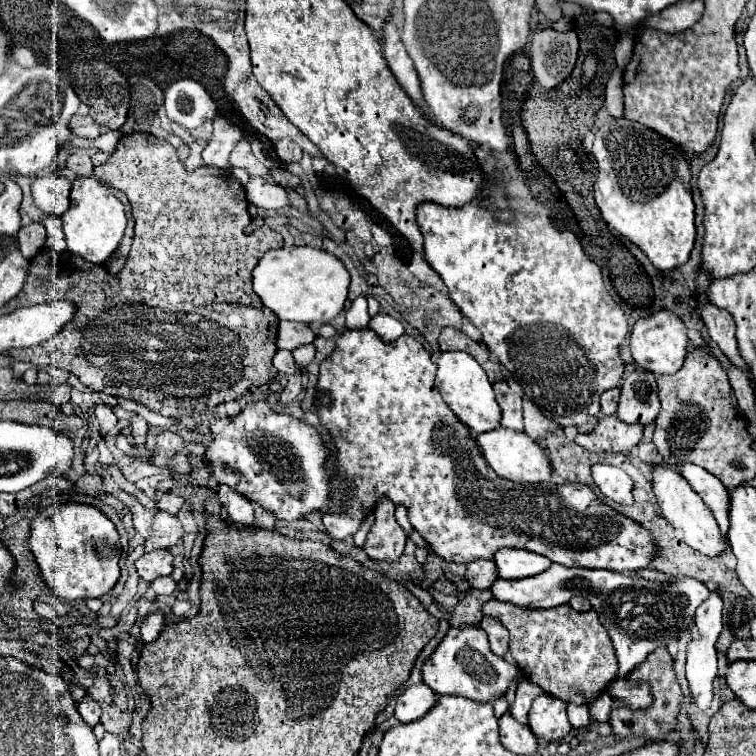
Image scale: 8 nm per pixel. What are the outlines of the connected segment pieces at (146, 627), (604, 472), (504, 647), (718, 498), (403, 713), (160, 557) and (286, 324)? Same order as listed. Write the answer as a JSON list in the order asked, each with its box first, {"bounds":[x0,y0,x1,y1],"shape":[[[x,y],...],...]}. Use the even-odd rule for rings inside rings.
[{"bounds":[140,613,166,643],"shape":[[[150,613],[140,625],[140,637],[144,643],[152,643],[158,639],[162,627],[166,625],[166,617],[162,613]]]},{"bounds":[592,465,632,505],"shape":[[[594,465],[592,467],[592,477],[600,493],[620,505],[632,505],[632,479],[618,467],[612,465]]]},{"bounds":[480,615,508,657],"shape":[[[484,615],[484,617],[482,617],[480,627],[486,631],[492,651],[494,651],[496,655],[504,657],[504,653],[508,651],[508,631],[506,631],[506,627],[504,627],[498,619],[488,617],[488,615]]]},{"bounds":[678,465,730,533],"shape":[[[680,465],[678,469],[680,469],[682,477],[692,485],[692,489],[696,493],[700,493],[704,503],[712,509],[722,533],[728,533],[728,527],[730,527],[730,519],[728,519],[730,489],[724,487],[724,483],[720,479],[716,479],[710,473],[706,473],[702,467]]]},{"bounds":[396,683,438,723],"shape":[[[424,683],[410,685],[396,699],[396,717],[402,723],[410,723],[410,721],[426,715],[426,711],[430,711],[430,707],[434,707],[434,703],[438,703],[438,695],[434,691],[430,691],[430,687],[426,687]]]},{"bounds":[134,549,174,583],"shape":[[[156,549],[156,551],[144,553],[134,565],[136,565],[140,579],[144,579],[146,583],[152,583],[156,577],[172,575],[172,571],[174,571],[172,563],[174,563],[174,557],[170,551]]]},{"bounds":[278,321,316,351],"shape":[[[280,321],[278,325],[278,349],[286,349],[286,351],[294,351],[302,345],[308,345],[316,339],[314,331],[308,325],[302,323],[294,323],[294,321]]]}]

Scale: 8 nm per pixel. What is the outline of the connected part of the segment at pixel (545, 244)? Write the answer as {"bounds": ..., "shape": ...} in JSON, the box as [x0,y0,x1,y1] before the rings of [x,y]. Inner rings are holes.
{"bounds":[416,201,628,425],"shape":[[[424,201],[416,209],[416,221],[418,221],[422,237],[424,237],[424,257],[426,257],[426,261],[440,275],[440,279],[448,287],[450,299],[458,305],[458,309],[462,311],[462,315],[468,317],[482,331],[484,343],[488,345],[490,353],[510,371],[512,379],[522,387],[522,391],[526,393],[526,397],[536,399],[536,403],[540,405],[540,409],[544,409],[544,415],[550,417],[550,419],[554,419],[560,425],[566,425],[566,423],[580,425],[588,417],[598,415],[598,411],[600,411],[600,395],[606,389],[620,387],[620,383],[622,383],[622,375],[624,375],[624,365],[626,363],[620,357],[620,345],[624,343],[624,339],[628,335],[628,325],[626,325],[626,315],[622,313],[622,309],[612,301],[612,297],[604,289],[600,267],[586,257],[586,253],[584,253],[580,241],[576,239],[576,235],[570,233],[570,231],[556,229],[546,215],[526,217],[522,213],[516,213],[516,217],[514,217],[512,223],[500,223],[500,221],[494,219],[494,213],[478,207],[476,203],[464,205],[464,207],[452,207],[450,209],[450,207],[436,205],[432,201]]]}

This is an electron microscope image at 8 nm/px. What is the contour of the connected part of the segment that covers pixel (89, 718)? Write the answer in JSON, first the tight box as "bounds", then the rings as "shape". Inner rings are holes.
{"bounds":[78,695,102,727],"shape":[[[86,695],[86,697],[78,703],[78,711],[80,711],[82,719],[84,719],[90,727],[96,727],[96,723],[100,721],[100,713],[102,713],[100,703],[94,701],[90,695]]]}

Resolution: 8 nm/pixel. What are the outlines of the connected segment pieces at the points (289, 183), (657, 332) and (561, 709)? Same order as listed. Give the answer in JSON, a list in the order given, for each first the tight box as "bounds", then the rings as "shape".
[{"bounds":[272,169,300,189],"shape":[[[274,169],[274,171],[272,171],[272,177],[274,177],[276,183],[282,185],[282,187],[292,187],[292,189],[300,187],[300,177],[298,177],[298,175],[292,175],[292,173],[286,171],[286,169]]]},{"bounds":[630,311,688,375],"shape":[[[658,311],[652,317],[636,321],[632,337],[630,337],[632,361],[642,369],[646,369],[650,373],[660,373],[660,375],[674,375],[684,365],[686,347],[688,347],[686,327],[670,311]]]},{"bounds":[528,695,572,741],"shape":[[[540,695],[534,699],[528,721],[532,733],[546,741],[562,741],[572,731],[566,717],[566,703],[550,695]]]}]

